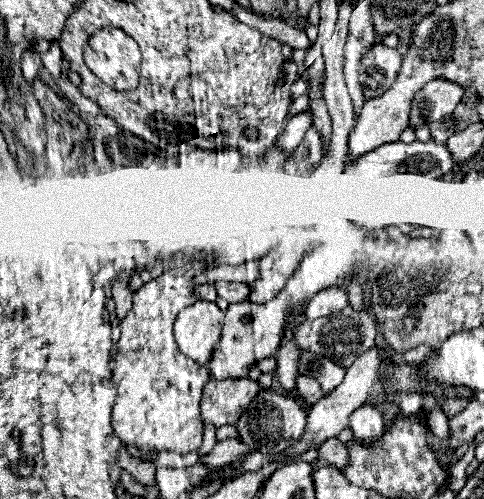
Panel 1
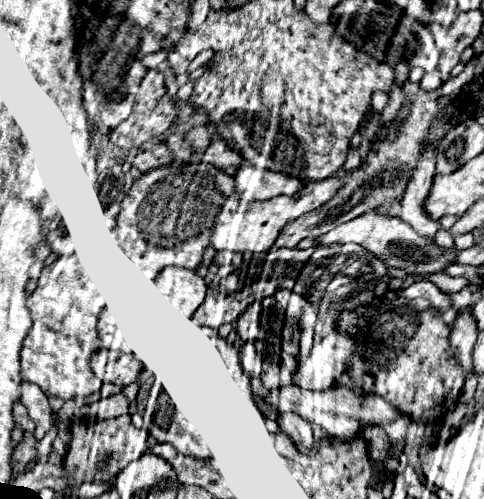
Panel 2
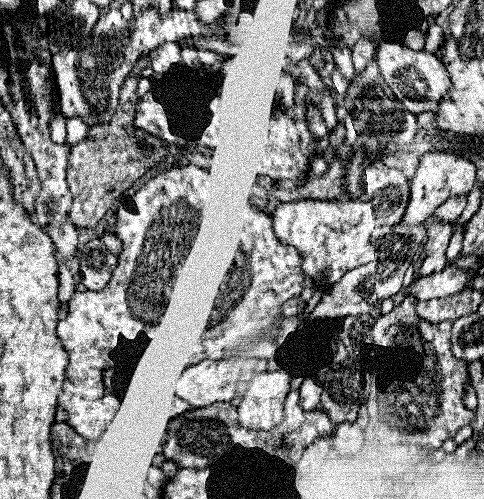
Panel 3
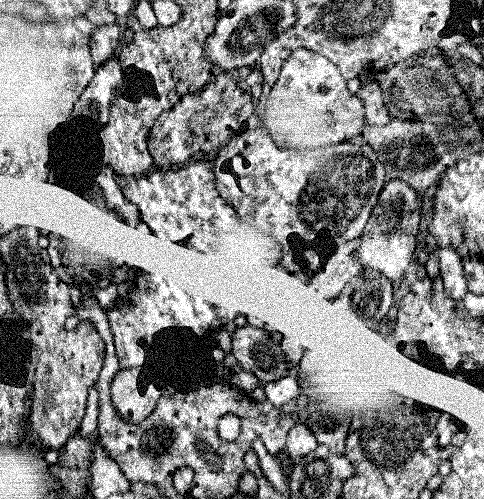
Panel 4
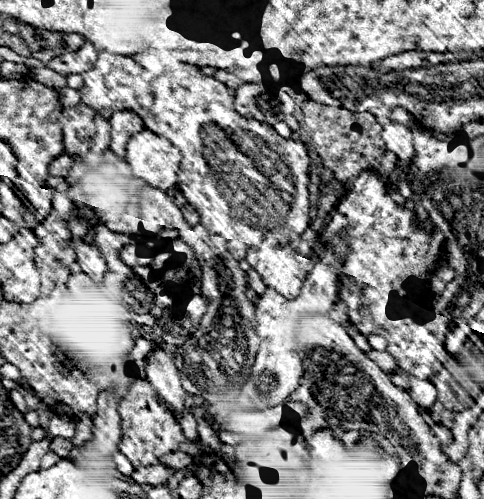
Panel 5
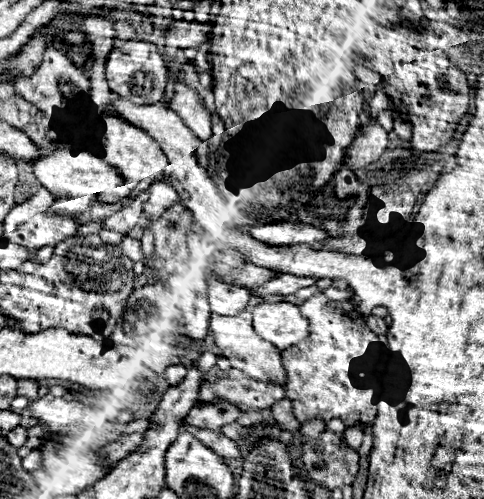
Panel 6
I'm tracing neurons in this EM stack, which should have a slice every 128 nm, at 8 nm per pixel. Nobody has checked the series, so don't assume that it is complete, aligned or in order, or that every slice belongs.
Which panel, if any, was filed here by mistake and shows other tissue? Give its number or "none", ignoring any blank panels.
none

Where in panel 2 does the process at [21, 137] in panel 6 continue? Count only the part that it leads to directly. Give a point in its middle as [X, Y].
[479, 254]

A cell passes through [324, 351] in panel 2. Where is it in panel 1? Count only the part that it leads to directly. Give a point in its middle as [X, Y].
[331, 414]

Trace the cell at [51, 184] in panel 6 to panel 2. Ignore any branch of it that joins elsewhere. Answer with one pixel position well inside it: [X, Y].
[388, 237]

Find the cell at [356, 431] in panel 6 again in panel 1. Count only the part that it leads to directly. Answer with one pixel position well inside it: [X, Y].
[144, 473]

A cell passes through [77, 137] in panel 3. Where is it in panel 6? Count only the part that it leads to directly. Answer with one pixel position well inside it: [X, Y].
[278, 62]

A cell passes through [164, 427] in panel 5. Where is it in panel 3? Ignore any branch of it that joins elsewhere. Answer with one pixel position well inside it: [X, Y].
[436, 310]

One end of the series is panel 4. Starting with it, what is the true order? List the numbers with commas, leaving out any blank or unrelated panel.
4, 3, 5, 2, 1, 6

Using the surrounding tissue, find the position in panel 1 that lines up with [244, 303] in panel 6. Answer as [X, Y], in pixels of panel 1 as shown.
[233, 299]

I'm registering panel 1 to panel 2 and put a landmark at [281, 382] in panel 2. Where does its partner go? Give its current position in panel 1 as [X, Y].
[340, 391]

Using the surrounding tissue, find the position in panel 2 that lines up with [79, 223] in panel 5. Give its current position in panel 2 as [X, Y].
[173, 440]

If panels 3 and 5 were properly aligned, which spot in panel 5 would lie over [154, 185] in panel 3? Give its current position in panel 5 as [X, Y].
[309, 179]

